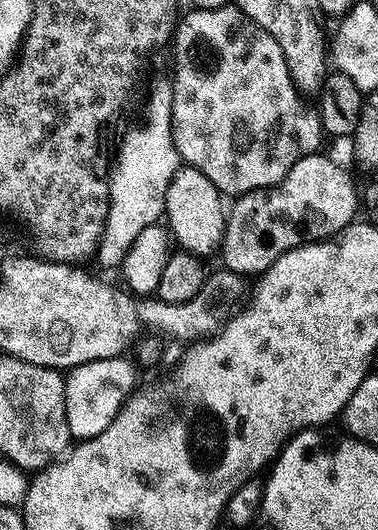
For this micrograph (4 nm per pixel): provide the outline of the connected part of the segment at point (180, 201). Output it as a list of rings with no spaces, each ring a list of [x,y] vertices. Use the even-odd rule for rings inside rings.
[[[181,166],[177,174],[169,182],[169,190],[165,194],[165,224],[174,243],[184,252],[192,252],[200,258],[208,258],[220,251],[223,235],[227,229],[227,212],[224,197],[201,174],[201,170]],[[167,220],[167,221],[166,221]],[[179,243],[179,244],[178,244]]]

